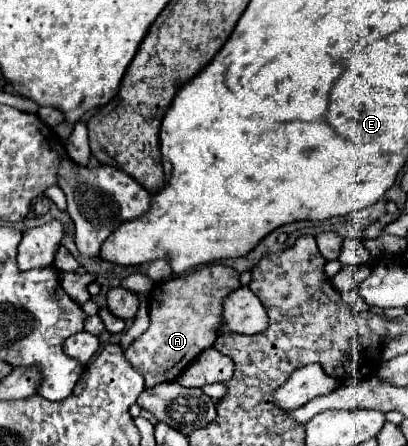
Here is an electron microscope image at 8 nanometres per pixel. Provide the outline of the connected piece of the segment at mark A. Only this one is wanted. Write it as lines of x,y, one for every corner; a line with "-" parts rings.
210,264
152,288
150,326
124,352
128,362
144,376
146,388
176,380
200,352
214,344
216,326
222,322
222,300
236,288
240,288
238,272
222,264

